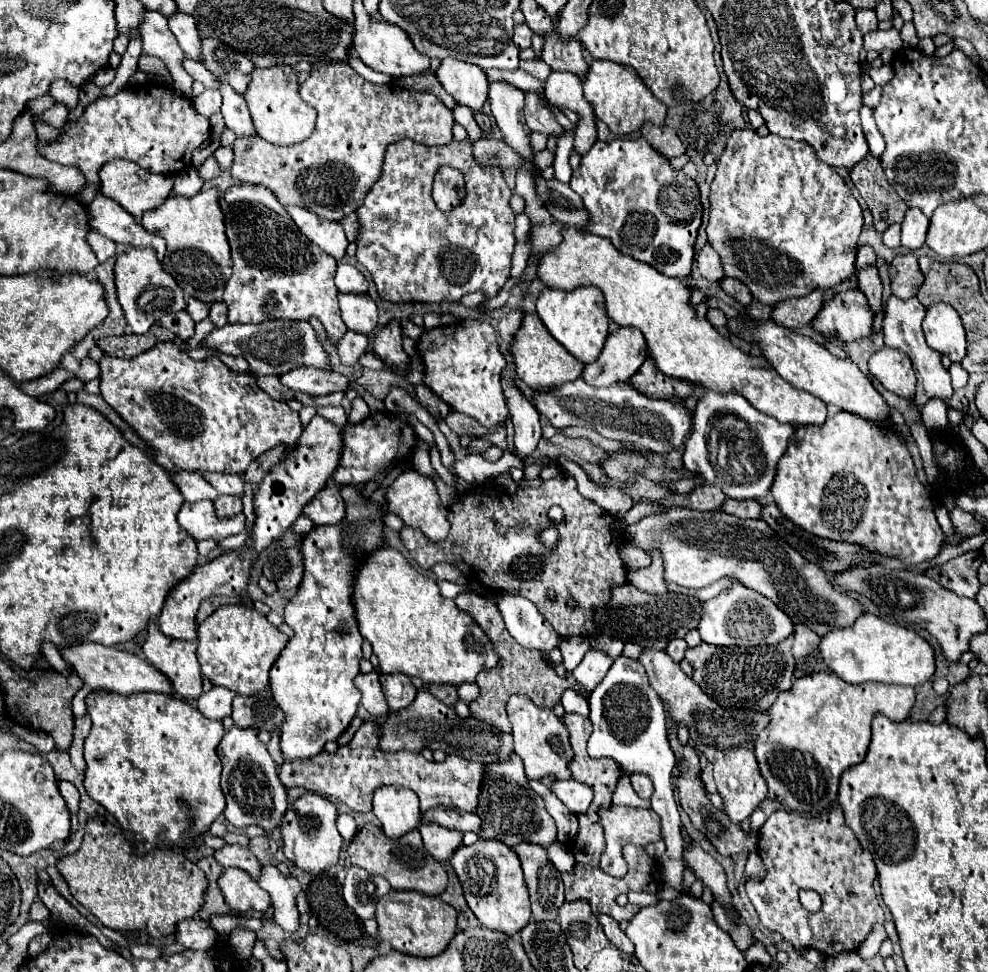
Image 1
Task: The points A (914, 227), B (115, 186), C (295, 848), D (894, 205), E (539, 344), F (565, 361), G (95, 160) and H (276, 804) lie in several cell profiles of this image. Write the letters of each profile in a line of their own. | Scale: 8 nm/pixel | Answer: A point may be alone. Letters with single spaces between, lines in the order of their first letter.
A
B
C
D
E F
G
H

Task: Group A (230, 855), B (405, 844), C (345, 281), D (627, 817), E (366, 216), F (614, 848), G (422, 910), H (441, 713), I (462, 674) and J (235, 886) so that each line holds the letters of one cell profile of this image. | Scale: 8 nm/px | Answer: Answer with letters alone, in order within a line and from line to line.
A
B
C
D F
E
G
H
I
J

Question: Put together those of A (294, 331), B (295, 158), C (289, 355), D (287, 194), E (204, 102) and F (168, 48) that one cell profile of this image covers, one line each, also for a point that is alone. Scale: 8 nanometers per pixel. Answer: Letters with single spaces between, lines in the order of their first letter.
A C
B D
E
F

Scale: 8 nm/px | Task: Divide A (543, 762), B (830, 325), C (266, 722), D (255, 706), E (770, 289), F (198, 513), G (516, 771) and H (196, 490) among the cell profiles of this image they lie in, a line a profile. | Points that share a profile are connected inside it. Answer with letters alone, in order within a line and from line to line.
A
B
C D
E
F
G
H

